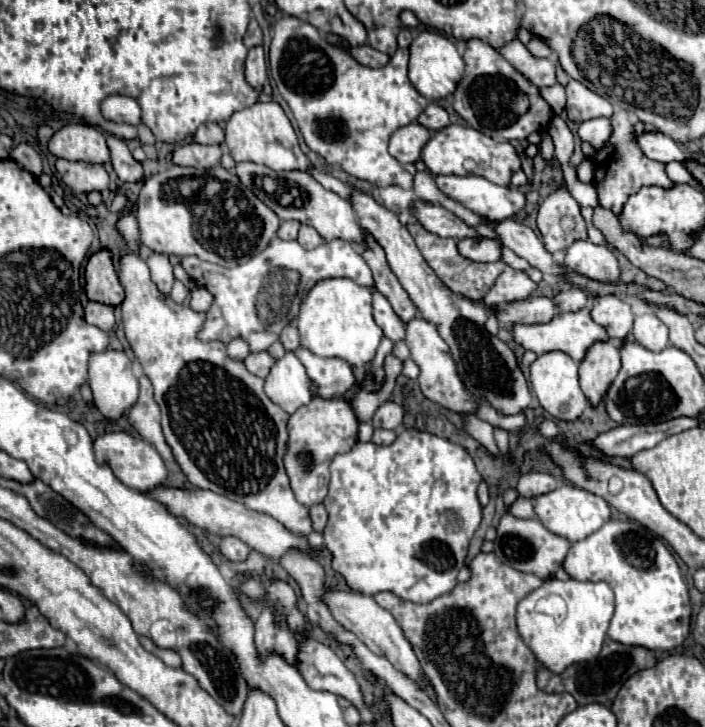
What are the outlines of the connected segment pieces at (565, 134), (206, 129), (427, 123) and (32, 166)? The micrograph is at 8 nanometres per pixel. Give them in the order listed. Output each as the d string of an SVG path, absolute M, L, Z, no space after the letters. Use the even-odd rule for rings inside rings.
M554 117L550 127L548 127L548 133L554 141L554 149L556 149L554 157L560 161L560 165L568 163L572 157L572 151L574 151L574 137L572 137L568 125L564 123L564 119Z
M204 123L194 133L194 141L204 143L204 145L222 145L224 143L224 129L218 123Z
M430 103L426 107L426 111L418 117L418 123L424 125L426 129L430 129L430 131L440 131L446 125L450 125L450 117L448 117L448 113L440 105Z
M20 143L18 147L14 147L10 159L14 159L22 169L30 171L34 177L42 175L42 159L28 143Z

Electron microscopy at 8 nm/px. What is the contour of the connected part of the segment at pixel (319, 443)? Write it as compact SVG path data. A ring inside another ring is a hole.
M318 395L312 397L308 405L302 405L292 413L288 421L288 453L286 453L286 471L290 475L290 485L300 503L306 507L318 505L324 501L330 483L328 465L338 453L346 453L354 447L358 435L358 419L352 407L340 399L322 399Z

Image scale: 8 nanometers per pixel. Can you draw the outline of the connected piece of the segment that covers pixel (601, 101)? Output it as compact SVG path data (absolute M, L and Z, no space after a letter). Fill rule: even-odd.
M570 79L570 83L566 85L566 95L568 95L566 113L570 121L582 123L594 117L610 117L614 111L604 97L596 95L588 87L584 87L580 81Z

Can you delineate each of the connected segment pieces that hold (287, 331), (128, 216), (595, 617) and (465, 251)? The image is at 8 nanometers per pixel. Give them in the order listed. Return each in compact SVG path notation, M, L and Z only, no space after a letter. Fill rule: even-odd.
M288 323L282 333L280 333L280 341L282 345L286 347L286 351L294 351L298 345L300 345L300 335L298 335L298 329L294 323Z
M126 211L124 213L124 217L118 221L118 231L122 233L122 237L126 239L126 243L132 247L132 249L138 249L138 239L140 239L140 235L138 235L138 221L136 221L136 217L134 217L134 213L130 213L130 211Z
M552 577L552 579L546 579L540 589L530 593L530 597L522 599L520 605L528 599L530 599L530 613L526 609L518 617L518 631L524 639L524 643L538 655L538 661L546 669L550 669L554 673L562 673L572 663L582 663L582 661L590 661L590 659L598 657L598 651L602 649L606 631L608 631L608 623L614 613L614 593L606 583L576 581L576 579L560 581L560 579ZM548 595L560 595L566 601L566 617L562 621L534 613L538 599L548 597Z
M466 237L458 241L458 249L464 257L472 261L500 261L502 259L502 241L498 237Z

